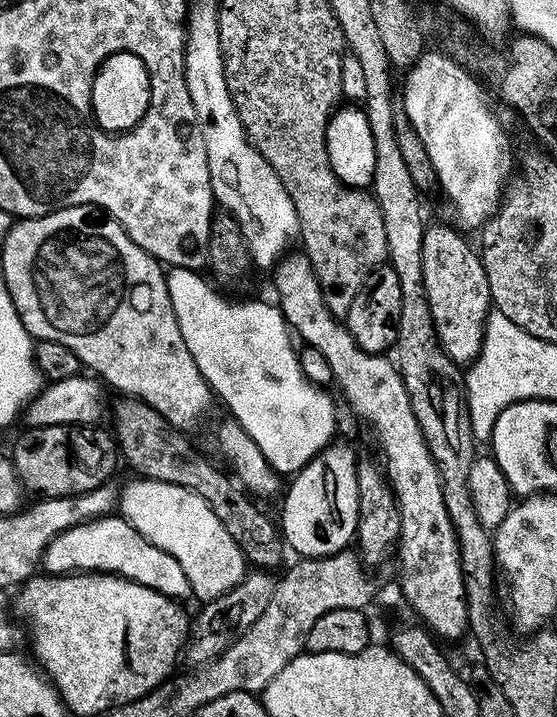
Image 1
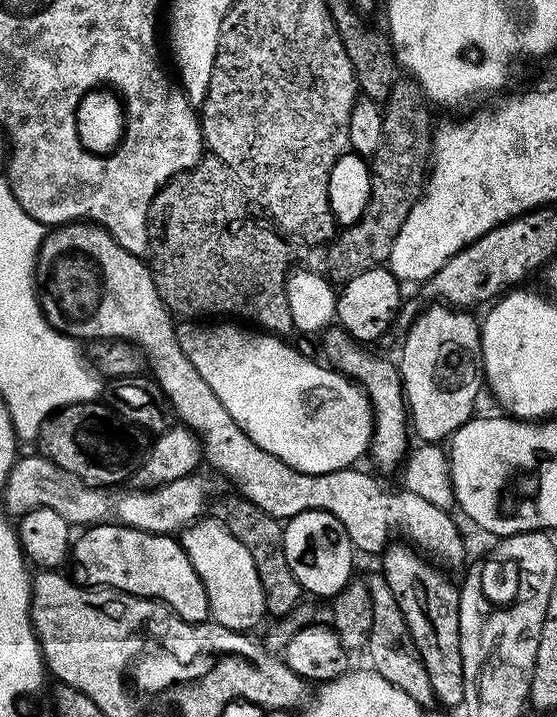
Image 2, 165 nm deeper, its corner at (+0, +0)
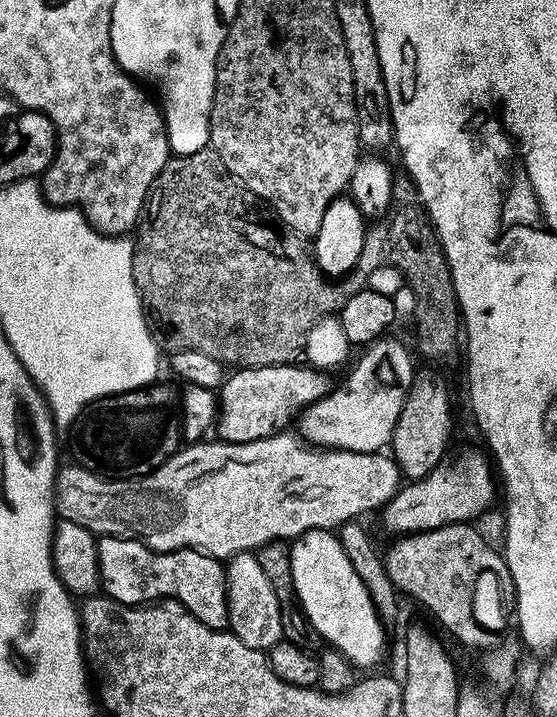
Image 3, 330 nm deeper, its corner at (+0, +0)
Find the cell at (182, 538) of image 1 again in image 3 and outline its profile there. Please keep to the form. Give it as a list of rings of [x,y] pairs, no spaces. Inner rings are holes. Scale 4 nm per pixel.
[[[255,551],[239,552],[226,564],[228,578],[228,628],[246,646],[267,653],[285,635],[286,626],[280,613],[282,605],[278,594],[274,594],[274,586],[270,586],[270,578],[258,566]]]

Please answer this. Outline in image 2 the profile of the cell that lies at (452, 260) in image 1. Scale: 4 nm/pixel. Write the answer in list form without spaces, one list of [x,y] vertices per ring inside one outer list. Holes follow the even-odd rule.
[[[432,302],[428,309],[421,311],[411,324],[407,325],[404,345],[400,348],[400,380],[404,384],[404,401],[408,404],[408,419],[413,433],[416,432],[424,442],[447,441],[477,411],[476,399],[480,396],[480,387],[485,387],[484,355],[480,341],[479,319],[472,317],[468,310],[453,308],[443,302]]]

